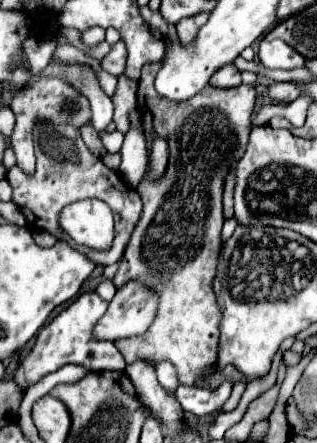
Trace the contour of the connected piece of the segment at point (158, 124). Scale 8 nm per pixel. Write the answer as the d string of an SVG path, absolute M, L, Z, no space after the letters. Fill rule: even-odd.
M154 62L142 68L142 76L138 84L138 112L148 132L168 138L170 164L166 174L158 182L142 180L142 184L136 188L136 192L140 194L144 202L144 212L132 232L132 238L120 260L120 268L112 280L116 288L122 288L122 284L130 280L138 280L140 284L146 284L146 288L150 288L158 296L158 312L154 322L146 330L146 334L116 340L114 344L122 352L126 364L138 358L146 358L154 362L168 360L178 370L180 384L194 386L196 380L210 376L218 368L216 350L218 350L220 308L216 304L210 284L216 274L216 264L220 254L220 232L224 222L222 184L224 184L224 176L228 168L234 166L244 154L248 134L250 134L248 126L252 120L256 92L252 86L246 86L246 84L240 84L234 88L216 88L208 84L206 88L202 88L198 96L192 96L190 100L186 100L186 104L174 104L172 100L158 96L154 88L154 76L158 74L160 66L162 62Z

